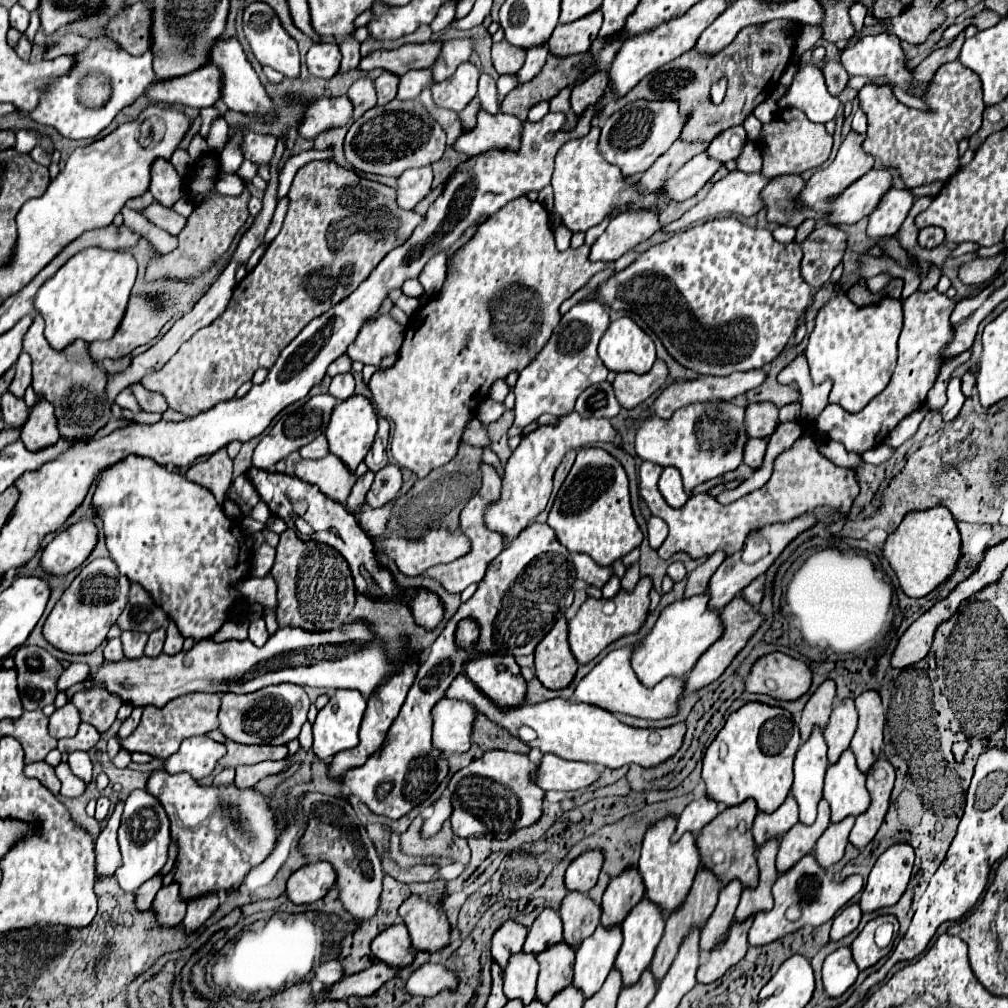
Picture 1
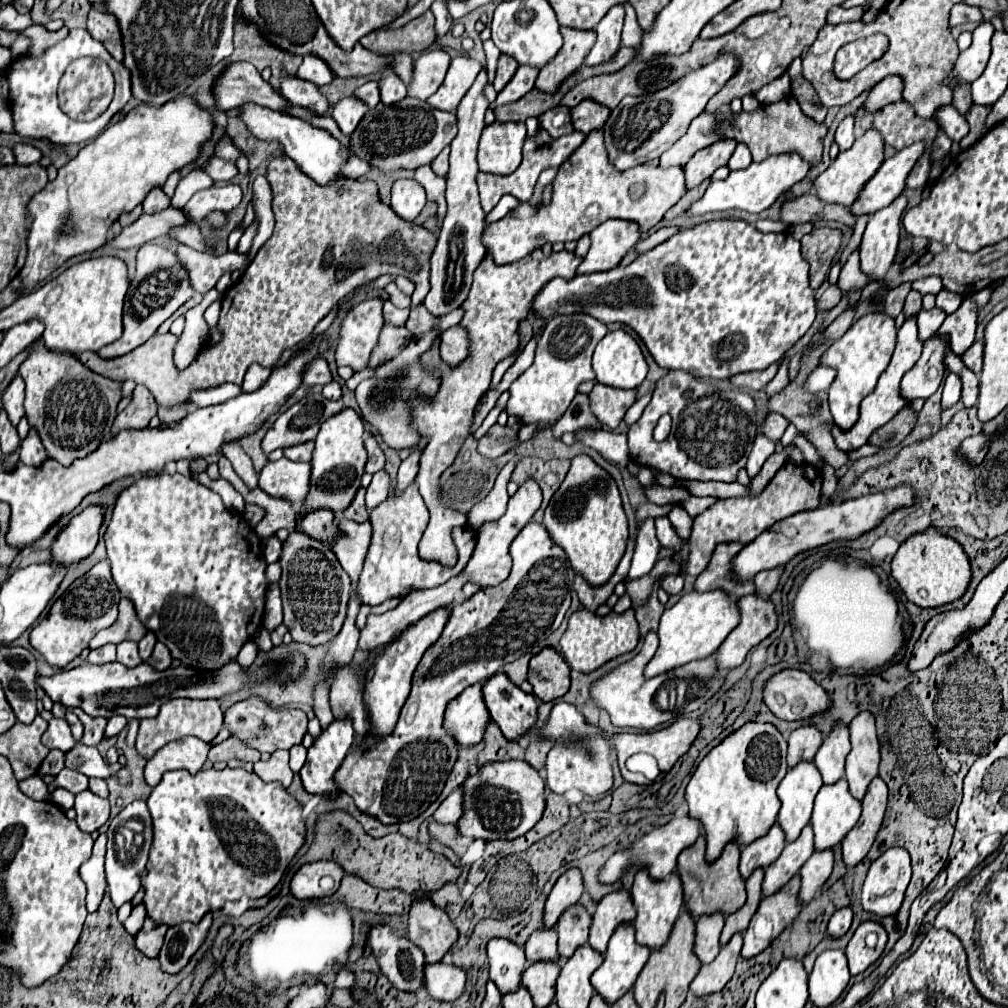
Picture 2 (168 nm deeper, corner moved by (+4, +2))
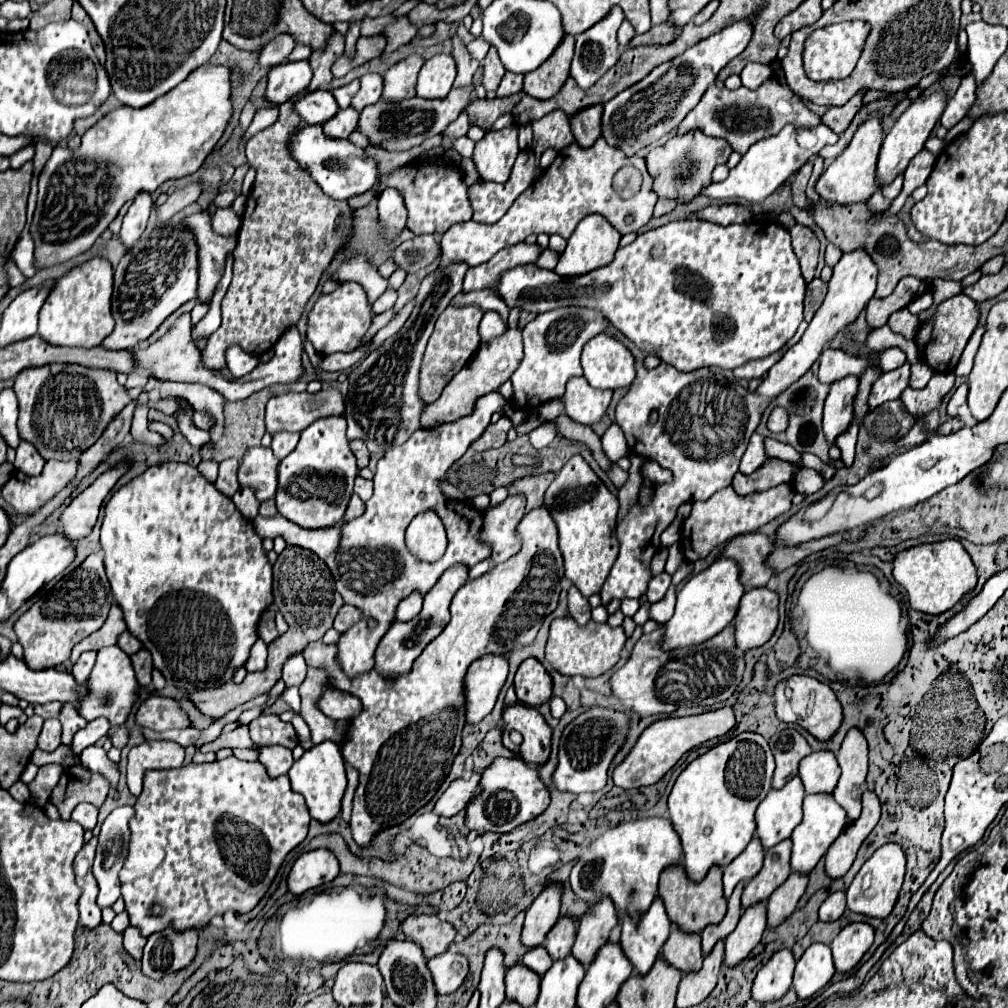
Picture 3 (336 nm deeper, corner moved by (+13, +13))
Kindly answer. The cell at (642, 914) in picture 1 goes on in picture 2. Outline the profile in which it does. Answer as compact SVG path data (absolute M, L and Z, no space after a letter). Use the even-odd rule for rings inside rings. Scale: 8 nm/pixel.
M621 924L609 940L603 964L591 976L595 992L599 992L609 1004L619 1000L633 988L649 954L649 948L641 948L635 942L633 924Z

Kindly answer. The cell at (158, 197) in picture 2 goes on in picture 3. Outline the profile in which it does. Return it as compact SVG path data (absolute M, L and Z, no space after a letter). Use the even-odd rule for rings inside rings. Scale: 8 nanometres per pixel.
M140 193L132 207L128 209L126 217L124 217L124 223L122 223L122 231L120 231L120 239L124 243L126 249L132 249L134 243L140 239L140 235L144 233L146 229L146 221L148 221L148 215L150 215L150 209L152 209L152 199L148 193Z

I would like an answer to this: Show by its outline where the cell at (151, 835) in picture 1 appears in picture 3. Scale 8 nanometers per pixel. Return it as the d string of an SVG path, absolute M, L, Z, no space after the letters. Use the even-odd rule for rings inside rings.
M118 807L114 809L106 821L102 823L102 831L98 835L98 849L94 859L94 877L100 887L98 905L100 909L112 907L120 897L118 871L122 869L124 857L128 853L128 821L134 817L134 807Z

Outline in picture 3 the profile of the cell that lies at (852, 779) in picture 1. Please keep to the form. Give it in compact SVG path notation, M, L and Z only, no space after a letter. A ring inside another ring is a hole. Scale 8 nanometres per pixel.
M806 795L804 797L804 819L792 833L792 855L790 855L790 873L810 875L816 863L826 855L828 847L838 839L838 835L846 829L846 813L832 799L832 795Z

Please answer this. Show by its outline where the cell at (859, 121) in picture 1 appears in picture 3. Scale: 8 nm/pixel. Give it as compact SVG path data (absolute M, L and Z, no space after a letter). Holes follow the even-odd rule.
M786 125L778 135L768 137L766 141L754 143L742 161L730 169L730 175L722 183L712 183L710 187L702 189L702 195L710 199L726 199L726 197L742 197L746 201L764 201L772 195L794 171L798 171L812 155L816 155L822 147L834 145L838 135L832 133L826 125L818 125L816 129L799 129L796 133L794 125ZM818 137L818 138L817 138ZM796 140L798 143L796 143Z

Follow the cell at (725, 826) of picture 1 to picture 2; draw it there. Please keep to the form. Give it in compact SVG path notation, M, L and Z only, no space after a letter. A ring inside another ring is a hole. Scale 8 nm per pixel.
M699 836L693 846L685 848L685 852L681 852L677 870L683 880L685 904L695 918L699 918L703 914L713 914L717 910L731 914L731 912L739 910L747 900L745 880L741 880L741 876L739 876L741 872L739 872L739 844L737 842L729 842L723 848L721 856L717 860L713 860L713 864L709 864L705 860L705 836Z

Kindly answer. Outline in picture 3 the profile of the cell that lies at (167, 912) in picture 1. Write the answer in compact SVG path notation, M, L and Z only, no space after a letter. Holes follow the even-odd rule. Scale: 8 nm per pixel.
M128 927L122 933L122 937L124 937L124 949L130 953L130 957L140 959L142 957L142 949L146 945L146 937L142 937L136 927Z

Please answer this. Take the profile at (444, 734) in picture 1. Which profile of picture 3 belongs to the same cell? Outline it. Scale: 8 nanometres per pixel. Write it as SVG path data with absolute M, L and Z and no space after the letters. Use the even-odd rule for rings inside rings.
M484 655L474 661L466 675L466 707L468 725L480 723L494 707L500 689L506 683L508 657Z

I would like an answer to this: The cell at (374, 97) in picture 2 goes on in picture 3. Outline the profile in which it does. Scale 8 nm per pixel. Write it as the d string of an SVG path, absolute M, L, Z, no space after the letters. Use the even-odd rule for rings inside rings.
M356 79L356 81L352 81L352 83L348 83L348 85L344 85L344 87L334 89L334 91L332 91L332 95L334 95L334 99L336 99L338 107L340 107L340 109L346 109L346 107L350 105L352 95L354 95L358 89L360 89L360 81L358 81L358 79Z

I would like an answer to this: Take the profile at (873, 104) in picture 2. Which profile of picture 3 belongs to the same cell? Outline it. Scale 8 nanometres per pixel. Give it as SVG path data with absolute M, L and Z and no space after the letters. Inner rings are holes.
M864 93L852 97L842 107L828 107L828 111L822 115L822 123L828 125L834 133L840 135L842 131L846 131L846 127L850 125L850 121L854 119L854 115L858 113L858 109L862 107L862 97L864 97Z

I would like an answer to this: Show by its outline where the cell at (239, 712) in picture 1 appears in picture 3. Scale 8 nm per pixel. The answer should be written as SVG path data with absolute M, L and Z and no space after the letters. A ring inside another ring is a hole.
M260 715L250 723L252 741L258 745L282 745L286 749L294 749L298 737L290 723L282 723L278 715Z

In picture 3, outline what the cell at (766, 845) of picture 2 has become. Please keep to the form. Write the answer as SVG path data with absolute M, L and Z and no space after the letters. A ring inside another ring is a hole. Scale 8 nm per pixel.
M754 837L750 845L724 869L724 897L728 899L738 883L756 877L756 873L762 869L762 861L764 861L764 849L758 837Z

